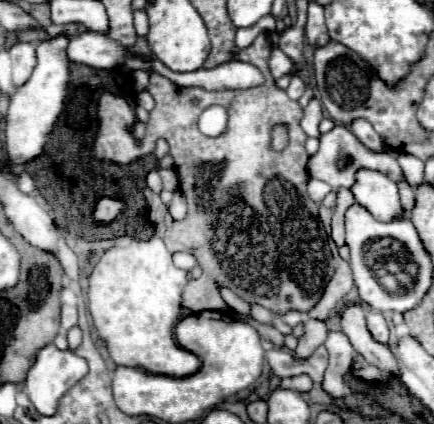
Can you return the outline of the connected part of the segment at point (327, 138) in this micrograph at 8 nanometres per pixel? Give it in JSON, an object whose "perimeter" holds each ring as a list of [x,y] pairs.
{"perimeter":[[[335,124],[335,128],[325,132],[325,134],[321,134],[319,140],[321,140],[321,144],[319,144],[317,154],[309,158],[307,172],[309,172],[311,178],[323,180],[323,182],[331,184],[333,188],[351,188],[357,168],[371,168],[371,170],[387,174],[393,182],[401,182],[403,180],[403,170],[401,170],[401,166],[397,164],[397,160],[389,152],[369,152],[353,136],[353,132],[347,126],[343,126],[343,124]]]}

